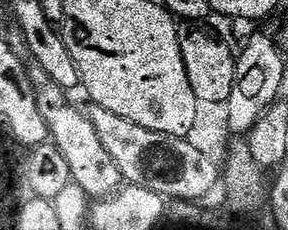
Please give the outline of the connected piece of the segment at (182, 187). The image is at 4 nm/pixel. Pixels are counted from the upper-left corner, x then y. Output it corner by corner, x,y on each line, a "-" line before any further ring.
89,102
87,106
84,109
86,117
96,127
100,143
107,148
108,155
116,160
127,184
148,188
166,199
200,204
206,210
218,211
227,204
223,172
200,145
192,144
189,138
148,131
94,102

